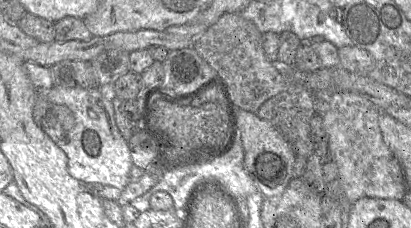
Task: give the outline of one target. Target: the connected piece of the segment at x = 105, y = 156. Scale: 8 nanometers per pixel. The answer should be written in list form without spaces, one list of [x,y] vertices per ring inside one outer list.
[[[52,87],[37,92],[33,108],[33,118],[39,126],[60,147],[68,158],[69,174],[86,183],[109,185],[123,190],[130,183],[133,166],[128,142],[121,135],[114,116],[113,97],[109,88]]]

